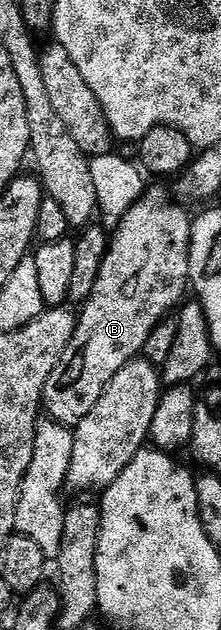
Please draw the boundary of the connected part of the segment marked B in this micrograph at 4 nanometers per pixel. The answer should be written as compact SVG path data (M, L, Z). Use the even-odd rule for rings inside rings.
M150 187L117 222L118 230L113 230L108 255L104 255L104 263L100 267L100 279L96 279L92 295L78 313L78 326L72 335L72 343L68 343L68 351L64 351L60 363L56 363L56 371L48 375L42 404L45 412L50 412L47 413L49 420L67 427L78 426L84 415L96 407L96 402L100 395L104 395L108 383L112 383L116 371L139 356L145 350L148 335L152 335L154 328L183 304L190 285L192 217L186 214L187 206L182 205L173 205L166 201L164 190Z

